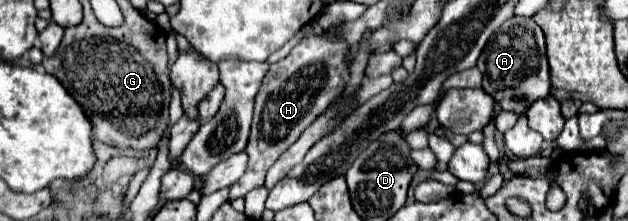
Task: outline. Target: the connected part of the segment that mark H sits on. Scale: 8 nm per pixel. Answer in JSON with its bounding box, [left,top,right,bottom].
[227,36,349,202]

